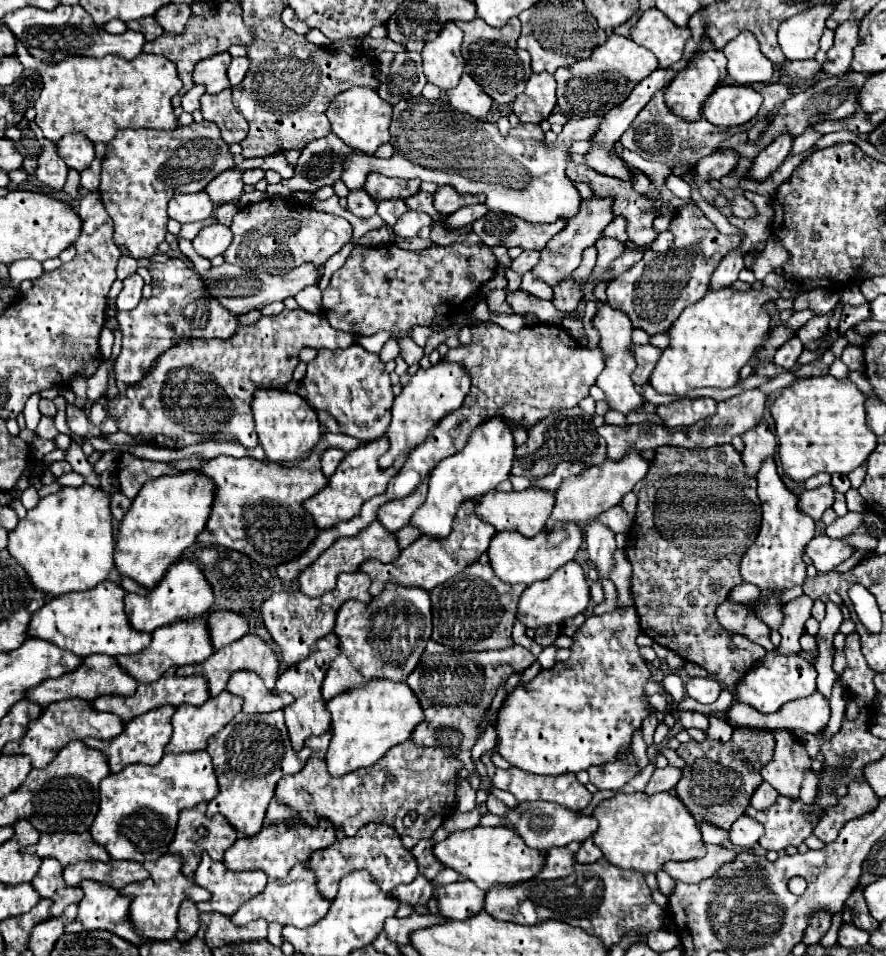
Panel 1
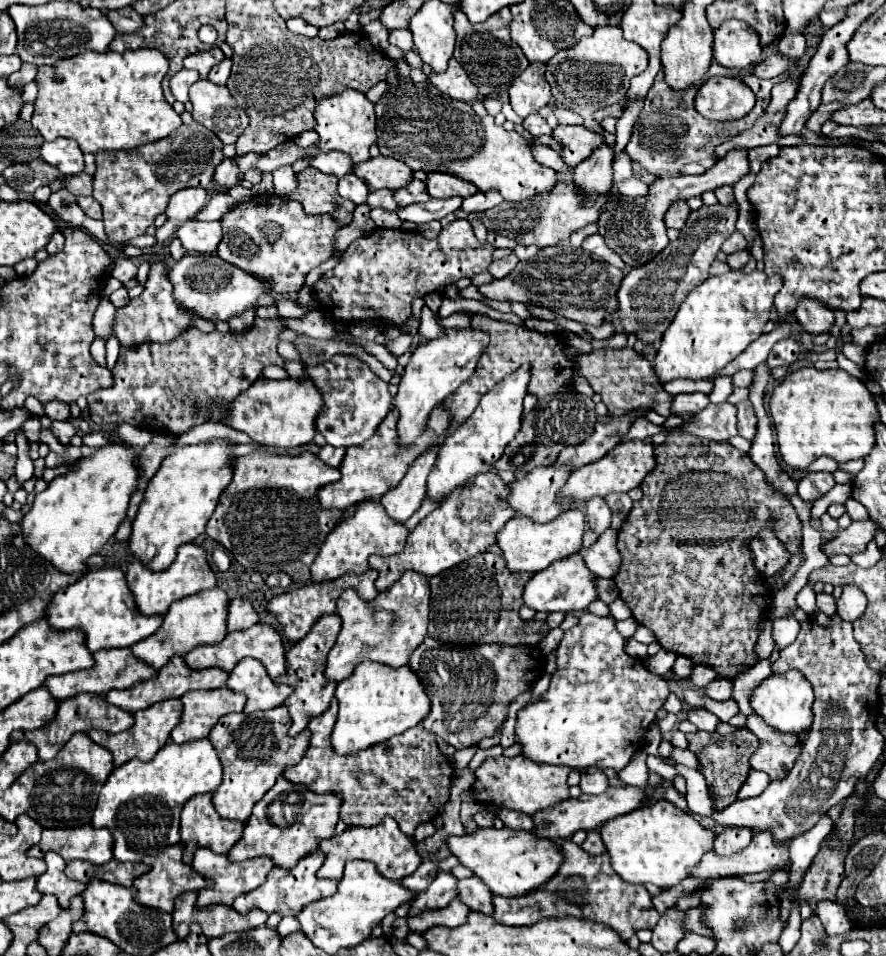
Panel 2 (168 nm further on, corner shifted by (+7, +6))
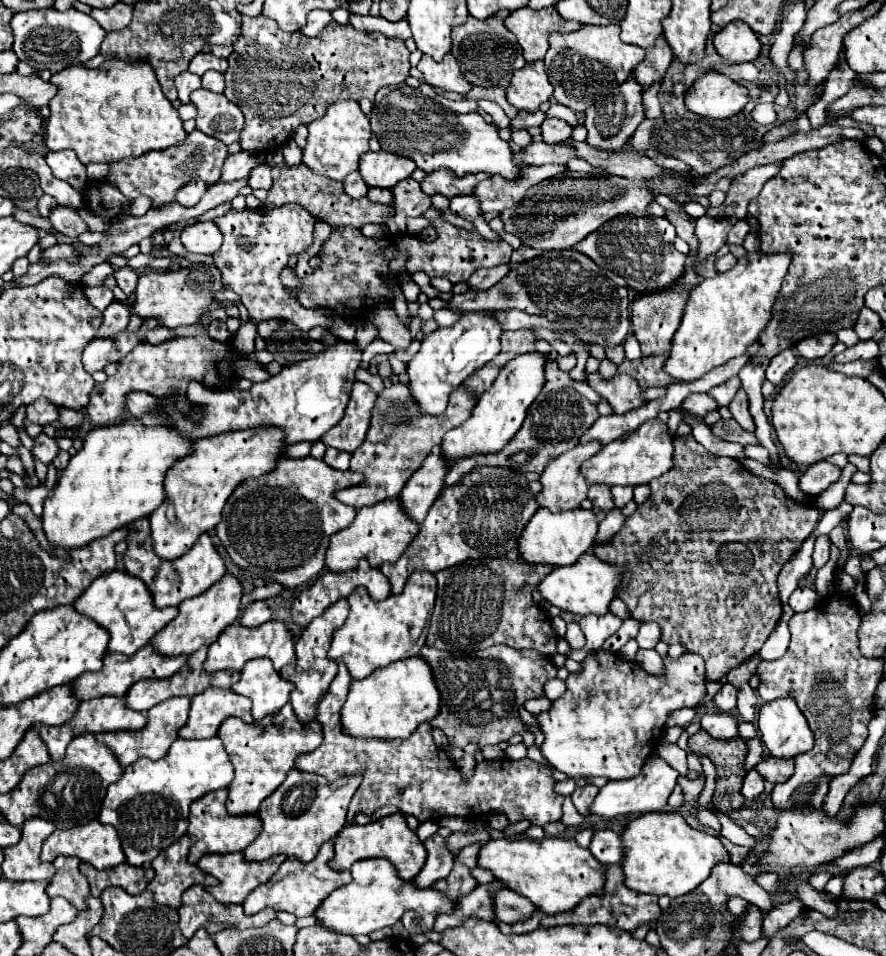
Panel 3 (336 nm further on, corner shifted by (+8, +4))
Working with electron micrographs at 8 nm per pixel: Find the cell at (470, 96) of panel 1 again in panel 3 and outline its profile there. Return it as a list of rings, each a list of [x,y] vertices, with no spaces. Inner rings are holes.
[[[447,54],[441,62],[433,62],[433,58],[423,56],[417,68],[423,72],[427,84],[431,86],[437,86],[449,92],[459,92],[459,94],[467,94],[471,90],[471,84],[461,74],[453,54]]]

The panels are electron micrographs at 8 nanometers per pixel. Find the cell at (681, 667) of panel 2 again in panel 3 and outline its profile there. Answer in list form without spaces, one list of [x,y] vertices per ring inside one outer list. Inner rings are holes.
[[[597,650],[583,662],[581,674],[569,674],[567,692],[555,700],[553,708],[539,714],[539,724],[545,734],[541,746],[543,758],[567,778],[591,778],[603,776],[607,780],[629,780],[641,772],[649,754],[661,742],[665,720],[671,712],[697,706],[705,698],[705,664],[697,654],[683,654],[681,658],[665,658],[665,676],[657,678],[647,674],[637,662],[627,662],[617,654]]]

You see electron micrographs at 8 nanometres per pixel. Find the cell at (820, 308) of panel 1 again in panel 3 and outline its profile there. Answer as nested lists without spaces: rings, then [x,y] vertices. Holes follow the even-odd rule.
[[[825,332],[821,336],[813,336],[813,338],[805,338],[795,346],[797,348],[797,356],[805,358],[805,360],[823,358],[823,356],[827,356],[831,352],[835,342],[837,342],[837,336],[831,334],[831,332]]]

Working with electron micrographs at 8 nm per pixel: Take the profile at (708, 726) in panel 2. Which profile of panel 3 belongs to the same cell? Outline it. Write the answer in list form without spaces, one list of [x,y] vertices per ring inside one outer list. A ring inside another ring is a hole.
[[[707,712],[701,718],[701,728],[705,728],[713,738],[735,738],[739,734],[737,726],[739,726],[739,720],[733,714]]]

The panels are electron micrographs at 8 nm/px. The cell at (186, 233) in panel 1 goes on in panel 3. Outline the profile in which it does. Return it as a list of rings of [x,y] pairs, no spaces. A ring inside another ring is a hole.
[[[57,206],[53,212],[51,212],[51,222],[55,226],[57,232],[69,236],[69,238],[77,238],[79,234],[83,232],[89,232],[87,230],[87,224],[81,220],[81,216],[77,214],[77,210],[73,208],[65,208],[65,206]]]

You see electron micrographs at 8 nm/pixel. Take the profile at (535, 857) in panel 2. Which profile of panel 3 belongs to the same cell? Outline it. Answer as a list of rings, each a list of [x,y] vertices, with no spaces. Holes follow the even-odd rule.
[[[501,838],[489,840],[479,854],[479,866],[487,868],[495,874],[497,880],[505,882],[507,888],[513,892],[529,898],[541,912],[547,914],[561,914],[573,910],[585,896],[603,896],[605,886],[605,866],[585,848],[579,848],[575,840],[565,838],[545,838],[541,842],[529,838]]]

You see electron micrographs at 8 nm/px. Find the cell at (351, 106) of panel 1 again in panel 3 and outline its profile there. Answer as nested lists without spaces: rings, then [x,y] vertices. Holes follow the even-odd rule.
[[[339,100],[337,104],[331,104],[327,108],[327,114],[307,124],[307,128],[309,140],[303,148],[303,162],[315,174],[327,176],[331,180],[343,180],[349,172],[357,170],[359,156],[369,152],[369,138],[373,136],[373,132],[369,126],[369,118],[361,112],[355,100]]]

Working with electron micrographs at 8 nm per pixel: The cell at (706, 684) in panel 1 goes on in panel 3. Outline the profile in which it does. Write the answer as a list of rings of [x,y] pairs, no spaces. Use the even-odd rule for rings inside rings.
[[[729,682],[723,684],[721,692],[715,696],[715,704],[721,712],[733,712],[737,708],[737,688],[733,688]]]

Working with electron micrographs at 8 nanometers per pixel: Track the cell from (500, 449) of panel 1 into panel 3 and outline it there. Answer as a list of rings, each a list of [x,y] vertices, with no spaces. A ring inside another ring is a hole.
[[[529,352],[515,356],[509,360],[499,376],[495,378],[493,386],[481,394],[477,406],[473,408],[473,414],[457,428],[449,430],[443,438],[443,452],[449,462],[457,462],[461,458],[469,458],[479,452],[497,452],[501,450],[521,428],[527,408],[533,404],[533,400],[539,396],[541,388],[545,386],[545,366],[549,358],[539,352]]]

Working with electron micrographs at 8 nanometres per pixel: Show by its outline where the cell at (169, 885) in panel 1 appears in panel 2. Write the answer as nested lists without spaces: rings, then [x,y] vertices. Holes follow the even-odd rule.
[[[174,844],[174,846],[168,846],[166,850],[162,850],[162,854],[158,854],[152,862],[152,868],[142,874],[140,878],[134,880],[134,888],[138,890],[136,892],[136,900],[142,904],[142,906],[150,906],[154,910],[162,910],[162,912],[172,912],[174,910],[174,900],[176,896],[180,896],[182,892],[198,892],[202,888],[208,886],[208,880],[202,878],[192,866],[184,864],[182,862],[182,850],[184,846],[182,844]]]

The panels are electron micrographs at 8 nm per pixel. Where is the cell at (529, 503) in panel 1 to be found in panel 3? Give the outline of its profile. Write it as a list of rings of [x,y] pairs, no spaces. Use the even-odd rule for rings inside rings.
[[[579,444],[577,448],[563,452],[557,460],[549,462],[541,474],[543,492],[537,494],[537,502],[551,512],[575,510],[587,498],[587,480],[581,476],[581,464],[597,454],[597,444]]]

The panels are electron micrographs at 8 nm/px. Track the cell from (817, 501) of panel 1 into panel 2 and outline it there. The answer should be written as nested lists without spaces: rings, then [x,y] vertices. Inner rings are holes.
[[[816,472],[816,474],[806,474],[800,482],[798,482],[798,496],[804,502],[816,502],[820,496],[824,496],[832,486],[834,486],[834,478],[830,472]]]

